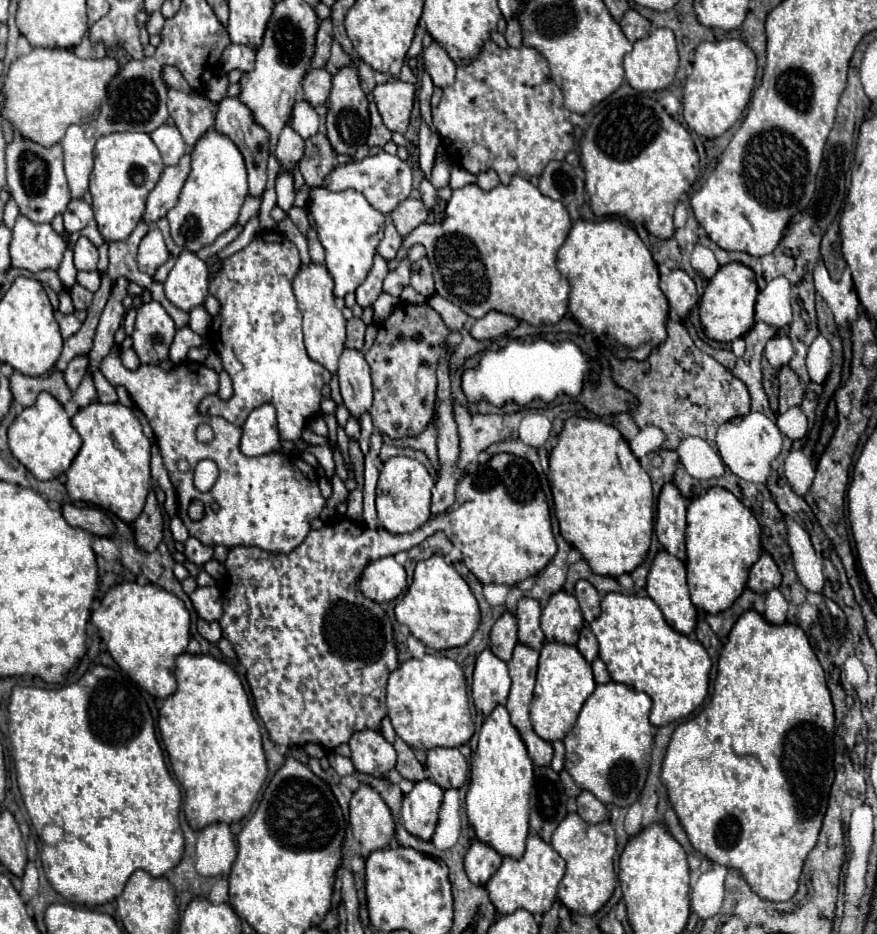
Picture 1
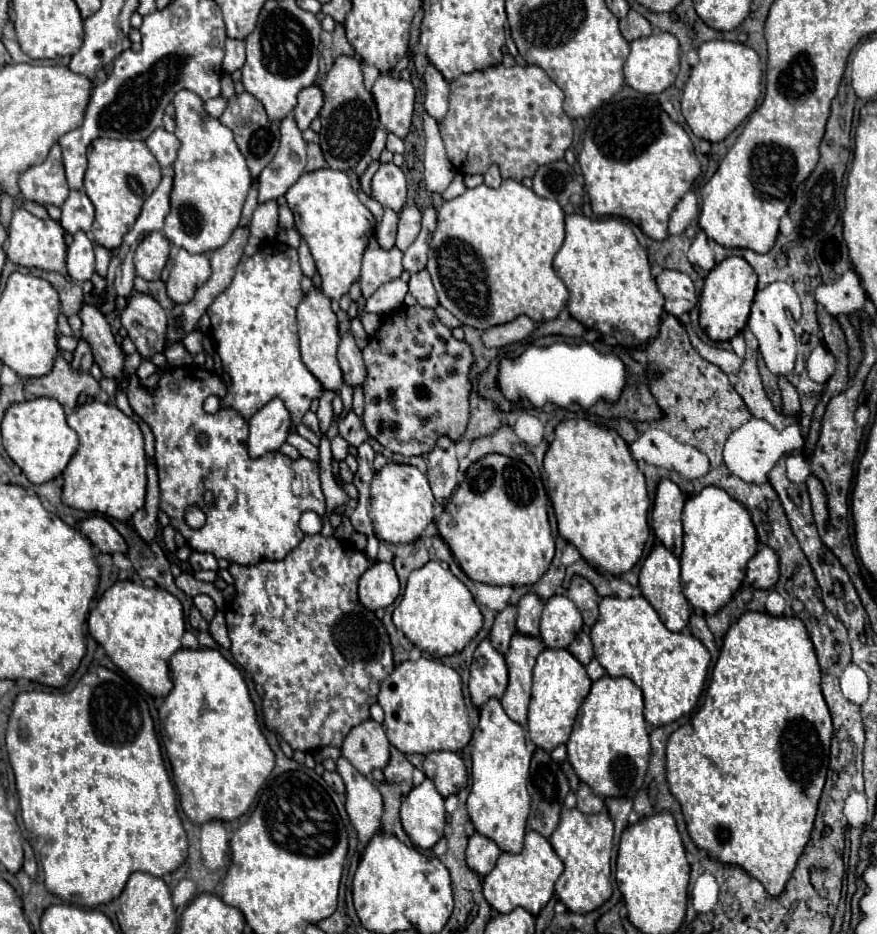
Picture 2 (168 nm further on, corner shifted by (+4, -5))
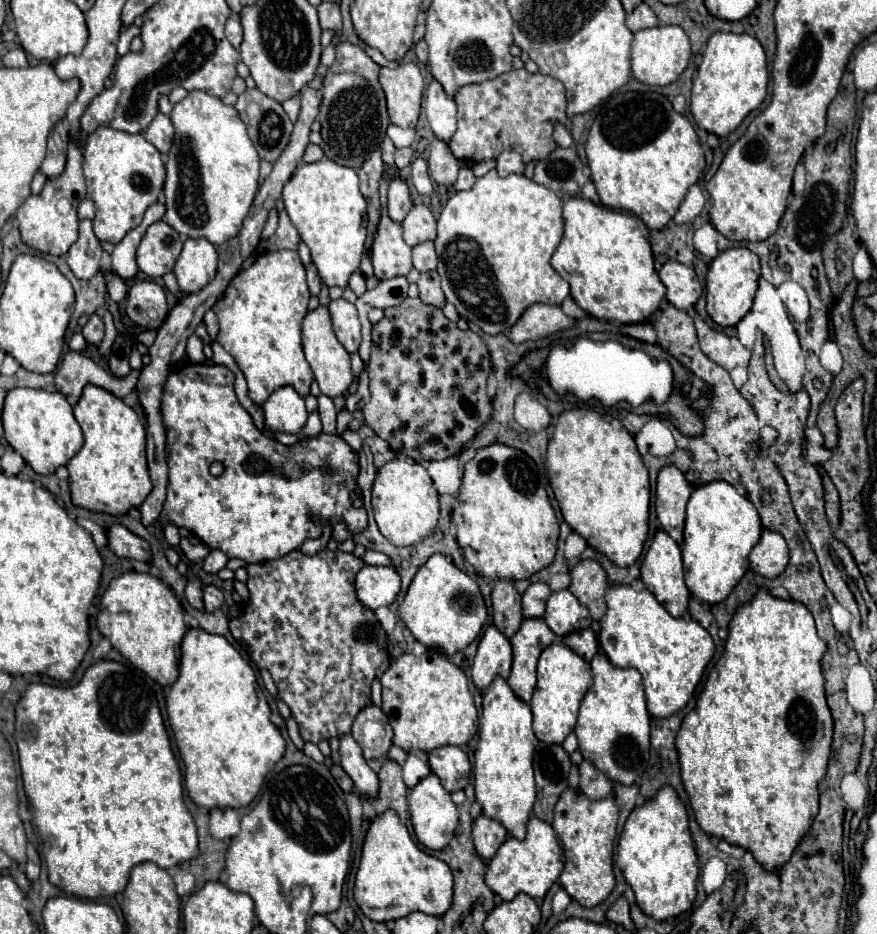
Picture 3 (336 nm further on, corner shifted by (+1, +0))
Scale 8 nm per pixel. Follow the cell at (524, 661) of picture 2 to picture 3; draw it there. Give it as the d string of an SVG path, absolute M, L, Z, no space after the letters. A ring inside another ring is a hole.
M523 618L521 628L511 636L513 668L507 682L523 702L529 702L535 690L535 668L539 654L545 646L553 644L555 638L555 632L547 628L543 618Z

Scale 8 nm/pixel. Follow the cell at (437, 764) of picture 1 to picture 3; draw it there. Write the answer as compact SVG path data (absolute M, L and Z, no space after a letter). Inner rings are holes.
M441 746L429 754L431 772L439 776L447 792L461 790L471 774L471 764L467 754L459 746Z

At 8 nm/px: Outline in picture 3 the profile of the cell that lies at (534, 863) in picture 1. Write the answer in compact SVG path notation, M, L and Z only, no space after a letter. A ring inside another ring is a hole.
M533 816L527 824L525 840L517 840L513 836L509 836L501 844L501 848L497 850L497 854L491 858L491 862L487 866L485 882L503 900L513 900L519 892L525 892L531 898L543 898L547 894L547 890L557 882L557 878L563 870L561 858L563 858L563 850L559 846L555 830L551 828L551 824Z

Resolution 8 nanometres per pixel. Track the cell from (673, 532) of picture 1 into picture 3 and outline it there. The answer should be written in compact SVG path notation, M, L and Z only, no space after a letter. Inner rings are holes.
M669 464L669 466L661 468L661 472L657 476L657 492L655 494L657 494L657 498L655 498L657 518L663 526L663 530L681 546L691 486L679 468Z

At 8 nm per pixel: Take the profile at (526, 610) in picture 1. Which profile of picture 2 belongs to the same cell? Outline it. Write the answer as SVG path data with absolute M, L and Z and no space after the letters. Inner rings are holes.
M528 593L520 599L518 603L518 619L516 619L516 627L518 633L522 635L530 635L530 637L538 637L538 621L540 621L540 613L542 613L542 601Z

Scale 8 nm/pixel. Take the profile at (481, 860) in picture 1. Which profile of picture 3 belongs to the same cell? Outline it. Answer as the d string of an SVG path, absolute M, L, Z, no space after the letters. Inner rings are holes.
M481 814L473 824L473 842L475 850L483 860L491 860L497 852L497 848L507 840L507 830L501 822L487 818Z

